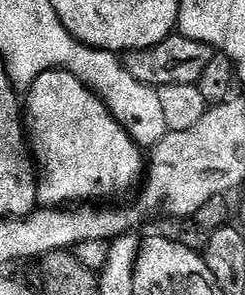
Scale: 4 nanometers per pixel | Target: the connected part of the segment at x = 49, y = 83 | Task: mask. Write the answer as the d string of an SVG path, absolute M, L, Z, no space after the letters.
M56 70L41 74L41 78L37 78L37 82L33 82L33 86L26 89L25 92L25 131L29 141L29 147L34 155L37 165L37 179L39 182L39 204L57 208L60 206L79 206L84 202L107 202L110 196L119 196L122 192L127 192L131 187L140 183L141 177L145 172L145 152L136 144L133 137L121 126L121 122L117 122L117 118L113 118L113 114L109 114L109 110L105 106L105 102L101 102L101 98L97 98L93 93L75 77L72 72L64 72Z

